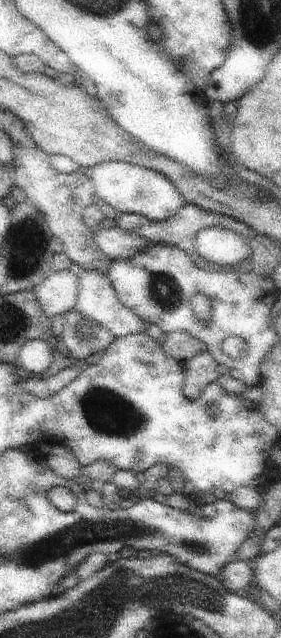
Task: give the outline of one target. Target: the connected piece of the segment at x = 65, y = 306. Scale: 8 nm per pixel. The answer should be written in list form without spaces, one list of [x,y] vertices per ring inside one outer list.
[[[70,269],[54,270],[35,288],[35,293],[48,316],[65,316],[78,302],[79,276]]]

